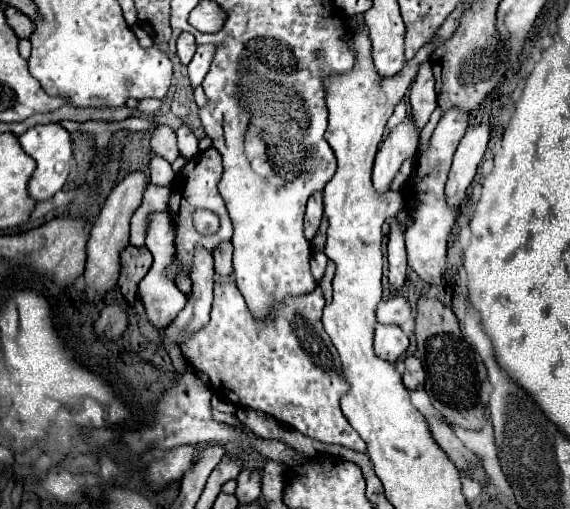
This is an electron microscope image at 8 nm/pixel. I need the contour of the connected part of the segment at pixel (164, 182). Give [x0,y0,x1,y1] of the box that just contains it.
[150,152,174,186]

